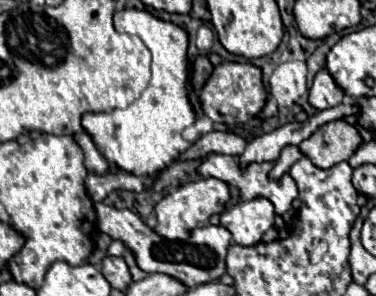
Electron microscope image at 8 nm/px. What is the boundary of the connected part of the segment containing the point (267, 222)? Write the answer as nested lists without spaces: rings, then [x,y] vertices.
[[[254,198],[250,202],[238,202],[220,216],[220,226],[224,226],[236,244],[252,246],[262,240],[262,234],[272,228],[276,218],[272,202],[266,198]]]

